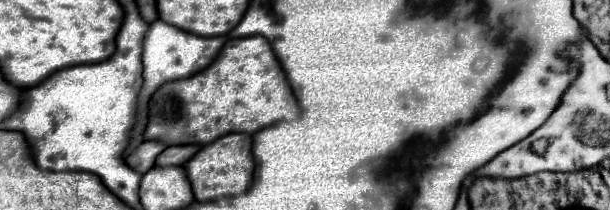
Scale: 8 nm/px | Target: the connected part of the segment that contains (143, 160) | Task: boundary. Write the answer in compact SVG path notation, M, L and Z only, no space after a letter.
M144 141L140 147L136 147L128 157L126 157L126 163L138 171L140 175L144 175L146 171L150 171L154 167L154 161L156 157L166 149L164 143L160 141Z

